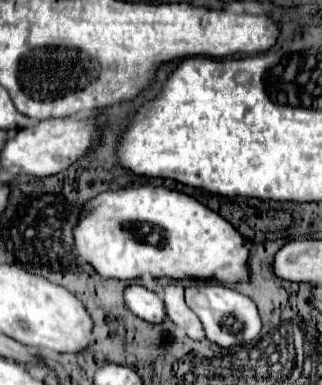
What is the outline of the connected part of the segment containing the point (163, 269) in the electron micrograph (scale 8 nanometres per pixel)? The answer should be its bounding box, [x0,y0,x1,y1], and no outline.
[75,187,249,283]

